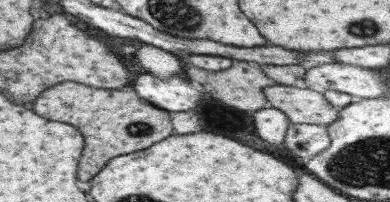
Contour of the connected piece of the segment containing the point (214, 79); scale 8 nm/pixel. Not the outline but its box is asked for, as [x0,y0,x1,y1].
[186,60,276,112]

